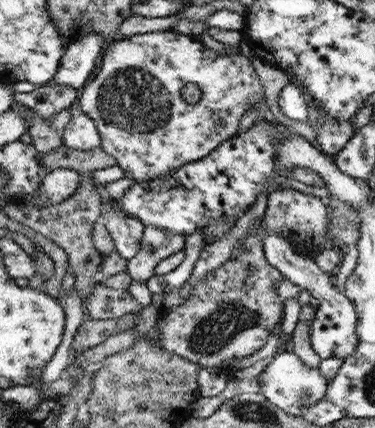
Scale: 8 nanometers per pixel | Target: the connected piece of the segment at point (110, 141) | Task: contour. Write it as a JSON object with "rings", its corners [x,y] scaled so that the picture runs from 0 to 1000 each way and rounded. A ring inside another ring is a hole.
{"rings":[[[461,72],[443,75],[395,75],[389,79],[363,79],[344,86],[307,86],[283,100],[277,110],[277,136],[272,150],[264,150],[267,168],[251,178],[251,185],[224,199],[208,243],[219,252],[219,264],[237,271],[256,294],[261,311],[269,315],[269,346],[309,371],[309,379],[331,395],[331,414],[363,418],[365,423],[400,421],[405,416],[432,416],[464,397],[475,397],[475,388],[491,388],[501,379],[528,379],[539,369],[549,369],[552,360],[589,341],[605,325],[619,322],[635,301],[635,287],[645,283],[651,255],[661,245],[683,245],[688,236],[704,231],[704,206],[688,185],[669,143],[645,126],[589,129],[581,131],[565,114],[549,110],[528,89],[493,84]],[[501,192],[525,196],[539,213],[533,234],[520,243],[504,243],[485,227],[485,203]]]}

